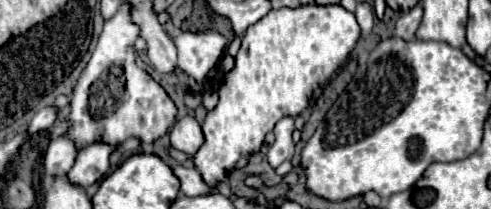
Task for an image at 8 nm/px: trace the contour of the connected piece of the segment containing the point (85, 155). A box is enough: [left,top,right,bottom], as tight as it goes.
[66,143,114,189]

